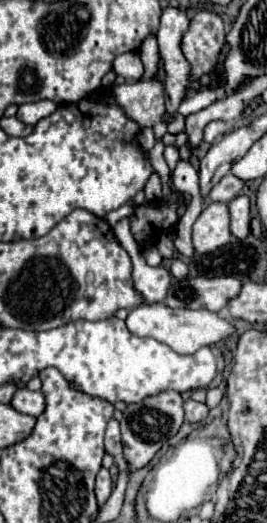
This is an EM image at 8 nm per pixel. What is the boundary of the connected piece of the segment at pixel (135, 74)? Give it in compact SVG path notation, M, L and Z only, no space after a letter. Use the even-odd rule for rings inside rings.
M124 53L124 55L116 57L114 71L118 75L122 75L126 81L138 81L144 73L144 65L142 65L138 53Z

